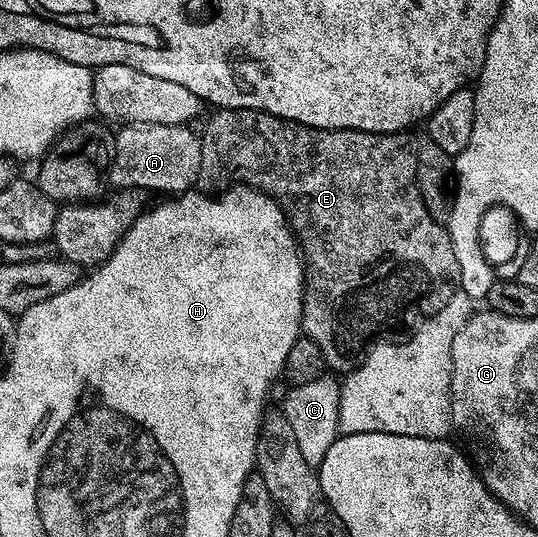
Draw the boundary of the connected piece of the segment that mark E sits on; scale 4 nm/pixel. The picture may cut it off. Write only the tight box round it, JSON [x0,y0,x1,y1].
[197,109,459,375]

